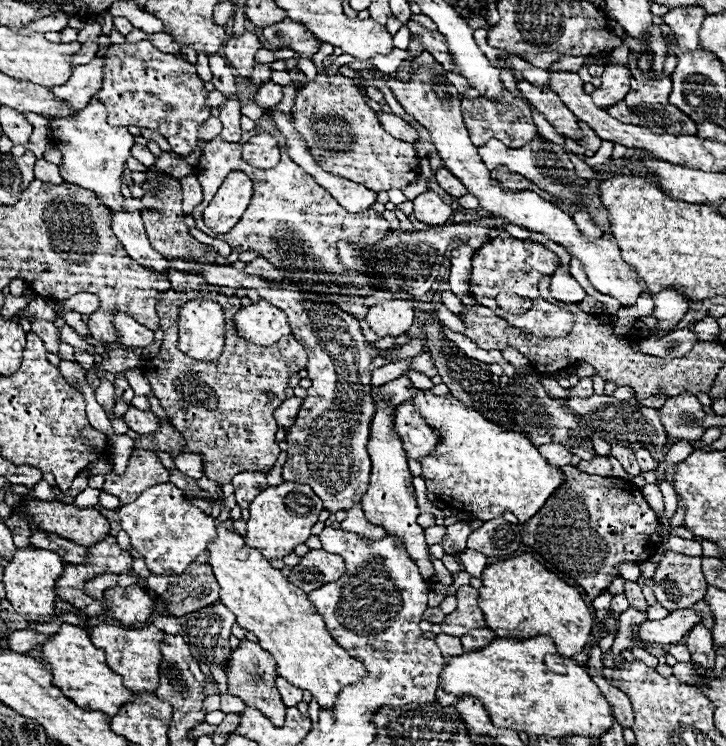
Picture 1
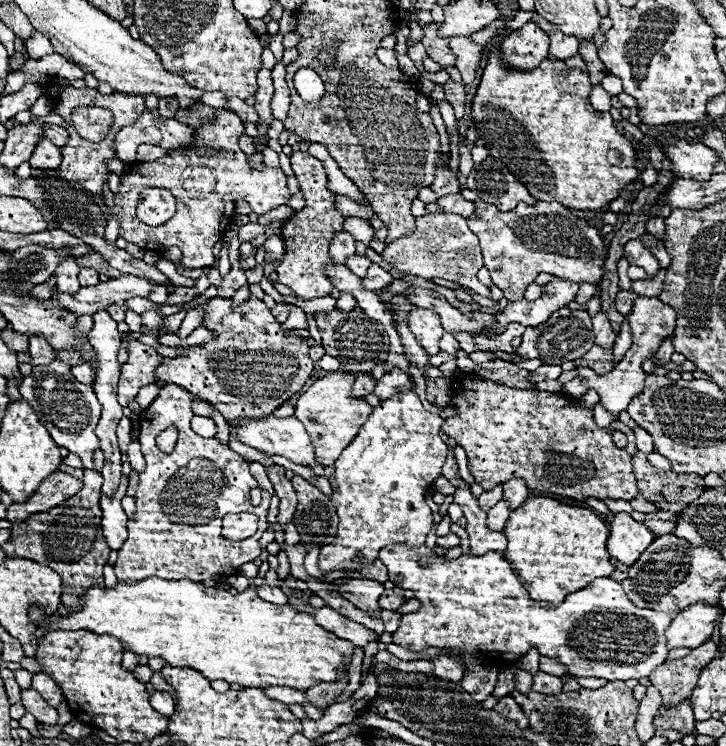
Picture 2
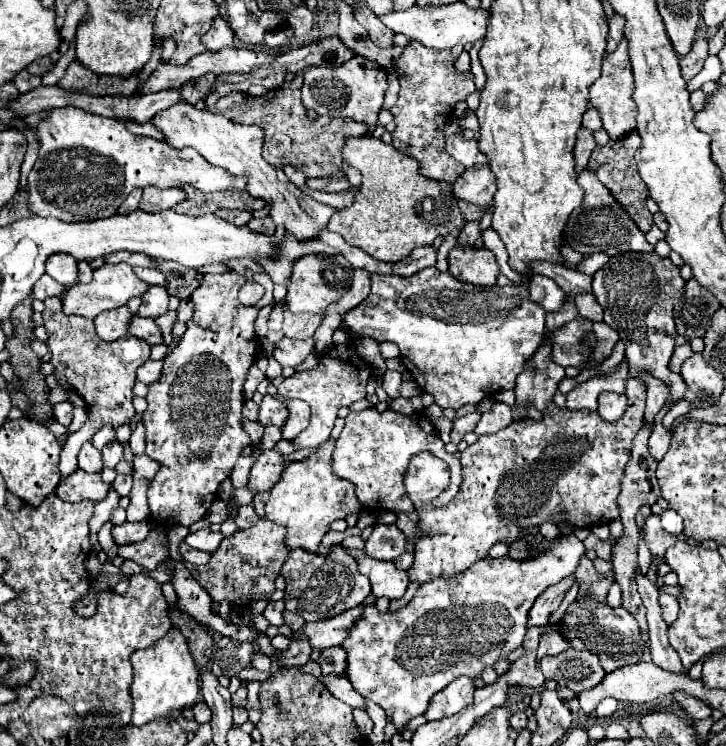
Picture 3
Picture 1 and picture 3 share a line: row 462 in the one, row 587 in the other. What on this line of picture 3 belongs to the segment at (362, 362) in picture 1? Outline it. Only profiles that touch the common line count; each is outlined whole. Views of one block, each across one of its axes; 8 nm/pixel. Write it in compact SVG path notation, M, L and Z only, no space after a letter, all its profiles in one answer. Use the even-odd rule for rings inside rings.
M334 546L328 556L316 556L300 548L292 550L280 570L280 576L286 580L286 608L300 614L306 622L338 616L344 610L364 604L370 594L368 578L358 572L356 558L352 558L342 546Z

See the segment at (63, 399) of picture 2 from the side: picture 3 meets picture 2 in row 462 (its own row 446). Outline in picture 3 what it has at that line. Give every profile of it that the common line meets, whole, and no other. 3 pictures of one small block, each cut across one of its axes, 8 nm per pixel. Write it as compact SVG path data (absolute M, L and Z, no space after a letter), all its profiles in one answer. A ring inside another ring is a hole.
M86 442L78 454L78 466L84 472L102 472L104 464L102 464L102 454L100 450L96 450L90 442Z

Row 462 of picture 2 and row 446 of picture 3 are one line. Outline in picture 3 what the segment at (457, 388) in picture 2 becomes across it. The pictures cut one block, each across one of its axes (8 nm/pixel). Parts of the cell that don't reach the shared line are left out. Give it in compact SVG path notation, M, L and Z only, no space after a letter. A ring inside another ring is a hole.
M628 378L626 380L626 396L628 408L616 424L606 424L600 420L598 412L590 410L562 410L554 404L544 412L542 420L520 420L512 422L508 428L480 436L476 444L468 446L460 454L462 462L462 484L454 500L444 506L436 508L436 512L418 512L420 528L430 536L418 540L414 544L414 566L408 570L410 580L418 580L420 584L430 582L438 576L456 576L464 572L474 562L488 556L488 550L500 540L506 542L508 538L516 538L522 528L536 528L542 522L550 520L554 510L566 510L566 520L580 528L598 526L604 522L612 522L618 518L618 504L616 498L620 494L620 476L624 474L624 466L628 462L628 452L632 448L632 440L636 432L642 428L644 420L644 402L646 402L646 388L640 380Z

